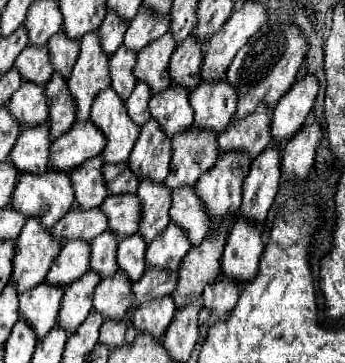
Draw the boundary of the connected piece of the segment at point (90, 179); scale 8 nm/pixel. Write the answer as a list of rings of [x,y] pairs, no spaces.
[[[94,156],[86,160],[86,164],[80,164],[78,168],[74,168],[74,172],[70,172],[74,194],[76,194],[76,204],[82,210],[100,206],[110,194],[106,188],[106,180],[102,176],[102,166],[104,166],[102,156]]]

